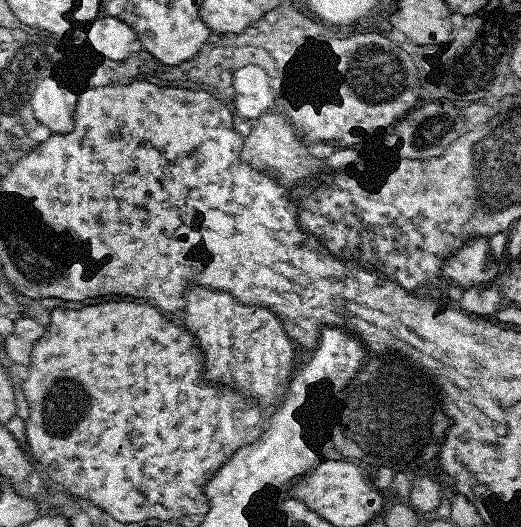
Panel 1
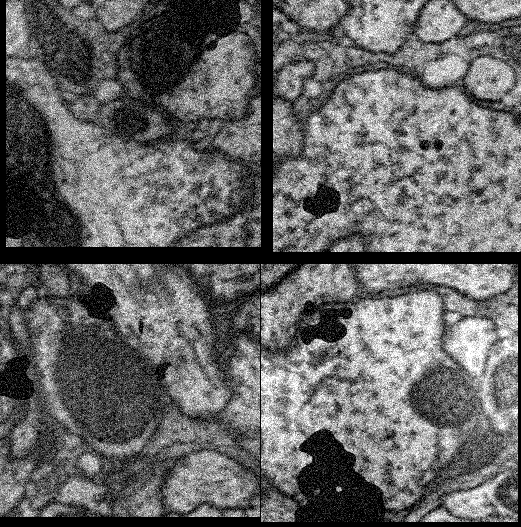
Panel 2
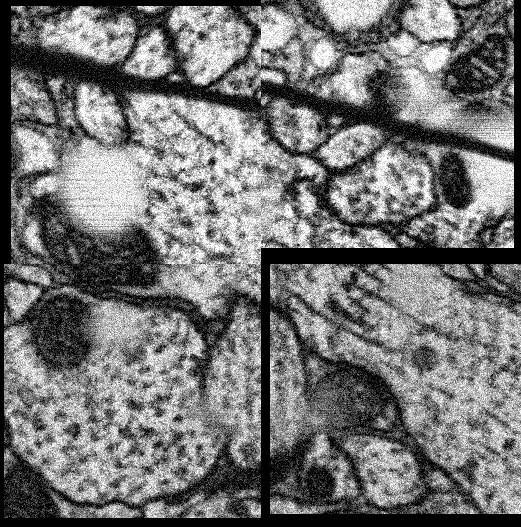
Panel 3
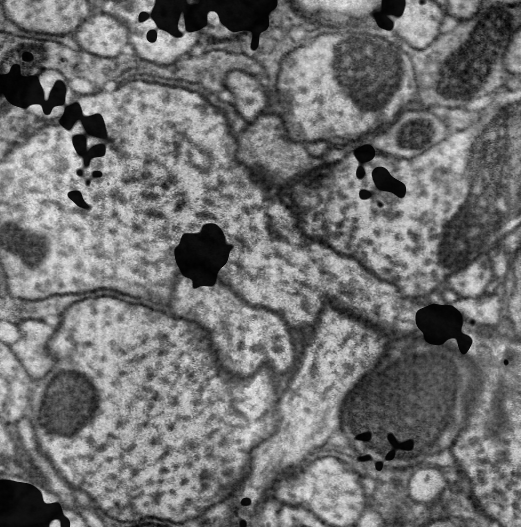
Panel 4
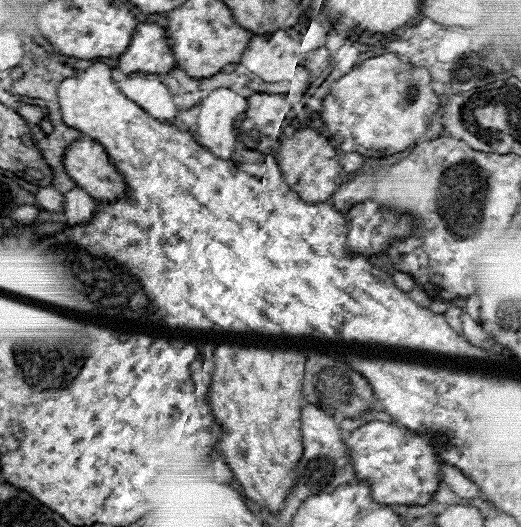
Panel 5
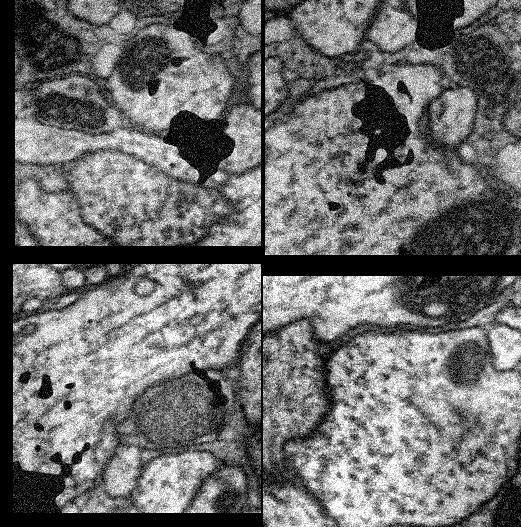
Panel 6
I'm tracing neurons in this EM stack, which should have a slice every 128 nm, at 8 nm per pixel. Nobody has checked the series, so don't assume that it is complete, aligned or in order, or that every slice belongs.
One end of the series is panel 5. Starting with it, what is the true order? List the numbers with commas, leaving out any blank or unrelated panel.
5, 3, 6, 1, 4, 2

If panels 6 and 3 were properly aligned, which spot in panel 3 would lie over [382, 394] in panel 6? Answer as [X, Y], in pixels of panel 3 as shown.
[146, 362]

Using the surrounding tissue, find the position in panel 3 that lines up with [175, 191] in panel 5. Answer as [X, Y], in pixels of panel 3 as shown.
[197, 150]

